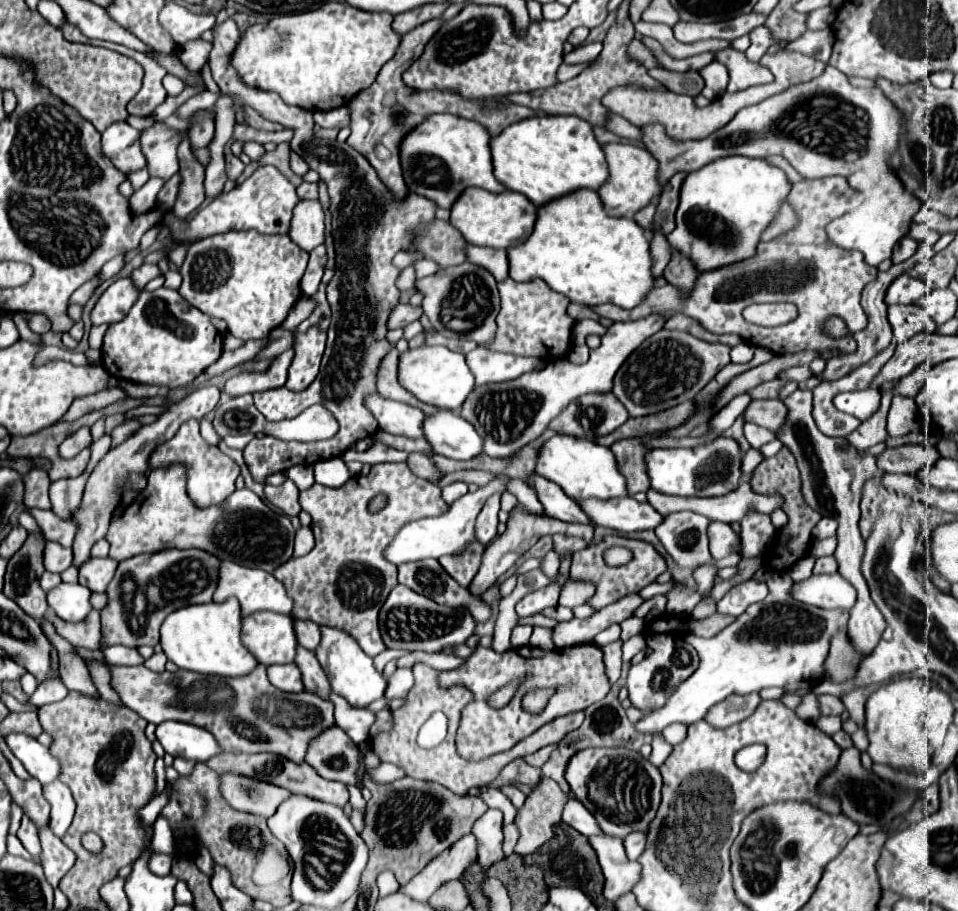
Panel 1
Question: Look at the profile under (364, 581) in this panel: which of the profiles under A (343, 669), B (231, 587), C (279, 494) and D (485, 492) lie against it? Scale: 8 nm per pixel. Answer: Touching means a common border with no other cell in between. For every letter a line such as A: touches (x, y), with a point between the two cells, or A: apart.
A: touches (352, 638)
B: touches (286, 591)
C: touches (299, 502)
D: touches (401, 528)

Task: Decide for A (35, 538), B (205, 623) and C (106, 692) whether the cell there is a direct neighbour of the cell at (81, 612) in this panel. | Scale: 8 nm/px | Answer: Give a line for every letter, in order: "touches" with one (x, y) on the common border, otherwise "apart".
A: touches (46, 601)
B: apart
C: apart

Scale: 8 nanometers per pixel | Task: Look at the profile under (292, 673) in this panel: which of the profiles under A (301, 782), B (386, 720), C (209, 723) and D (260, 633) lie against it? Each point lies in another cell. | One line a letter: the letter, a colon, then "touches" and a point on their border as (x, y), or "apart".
A: apart
B: apart
C: touches (276, 686)
D: touches (279, 663)

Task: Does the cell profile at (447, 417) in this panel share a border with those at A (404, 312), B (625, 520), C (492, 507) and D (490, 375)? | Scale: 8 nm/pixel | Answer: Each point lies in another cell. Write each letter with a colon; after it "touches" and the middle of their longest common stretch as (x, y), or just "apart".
A: apart
B: apart
C: apart
D: apart

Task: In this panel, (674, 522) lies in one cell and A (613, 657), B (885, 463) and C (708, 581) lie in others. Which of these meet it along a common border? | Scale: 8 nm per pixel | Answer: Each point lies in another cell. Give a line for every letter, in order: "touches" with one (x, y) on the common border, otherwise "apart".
A: apart
B: apart
C: touches (700, 565)

